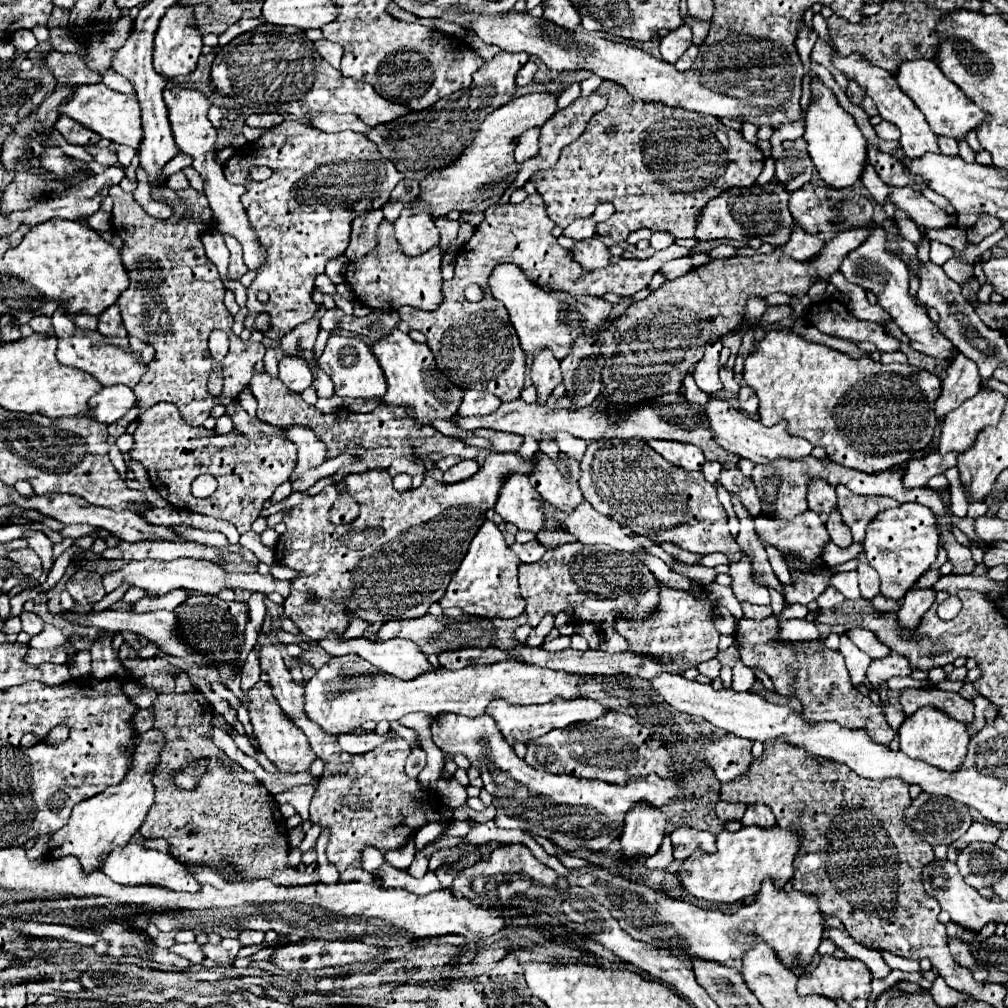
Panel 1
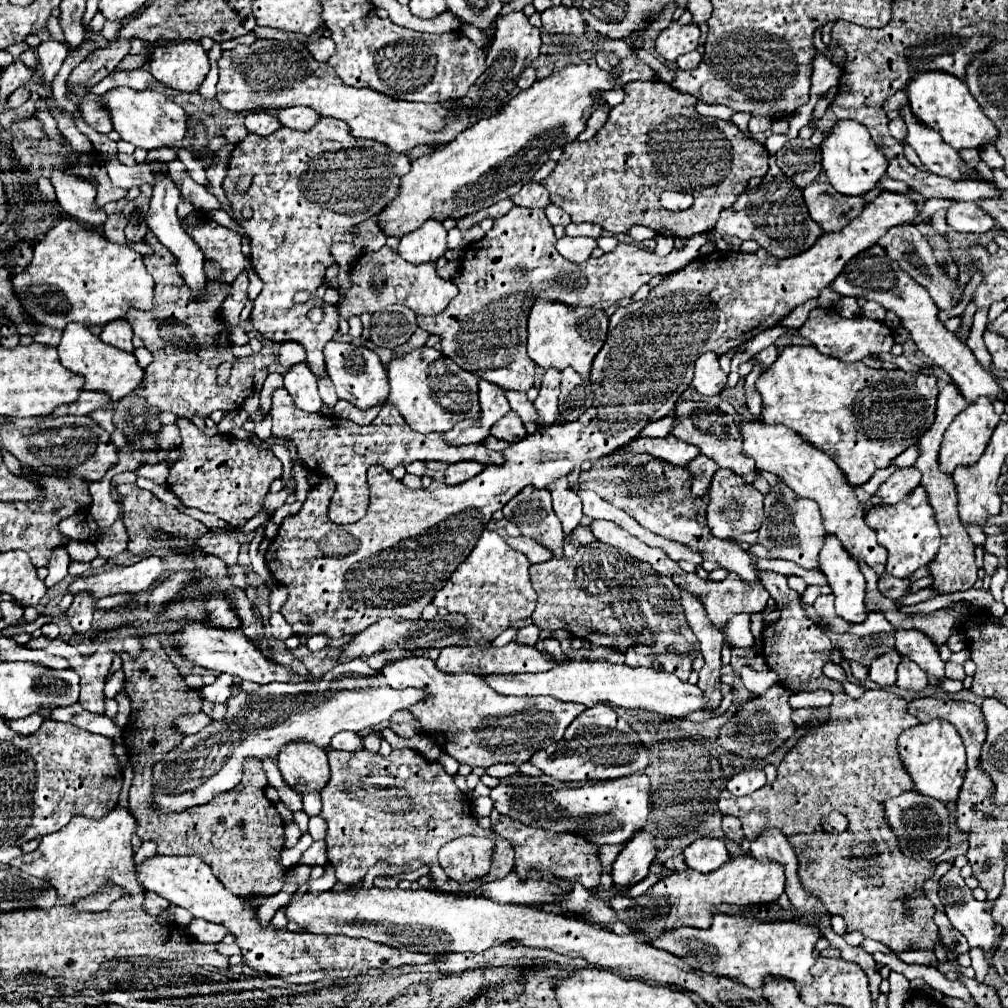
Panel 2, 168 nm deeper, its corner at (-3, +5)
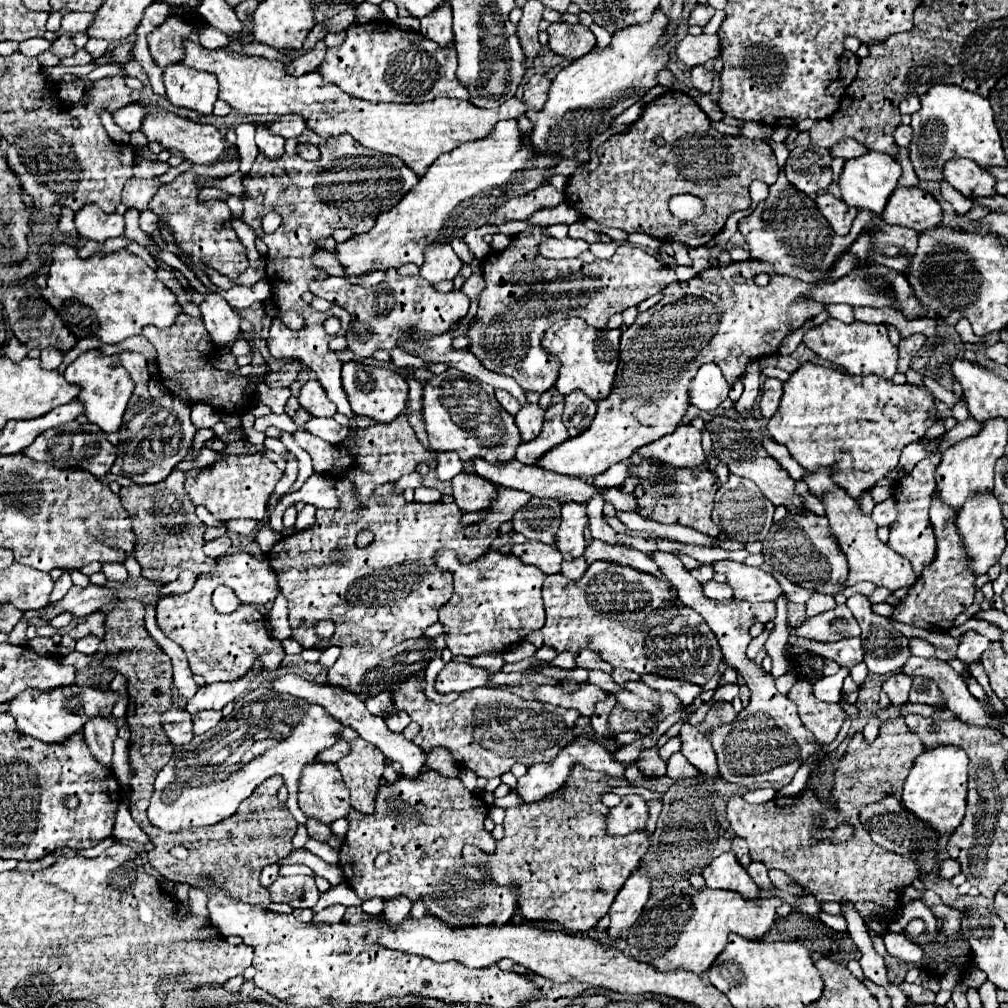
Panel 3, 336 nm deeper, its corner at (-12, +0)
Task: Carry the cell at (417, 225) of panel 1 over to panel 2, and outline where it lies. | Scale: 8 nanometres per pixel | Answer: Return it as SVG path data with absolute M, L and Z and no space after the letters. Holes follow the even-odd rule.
M428 219L416 231L404 235L400 239L398 253L402 259L410 263L426 263L436 261L446 251L446 229L440 221Z

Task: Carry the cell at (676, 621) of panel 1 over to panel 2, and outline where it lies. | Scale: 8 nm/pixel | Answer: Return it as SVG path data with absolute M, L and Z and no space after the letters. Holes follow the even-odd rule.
M628 647L626 655L626 665L630 667L654 667L654 669L664 669L674 673L680 681L688 681L692 673L692 661L694 655L676 655L676 653L660 653L660 655L640 655L634 653L632 647Z

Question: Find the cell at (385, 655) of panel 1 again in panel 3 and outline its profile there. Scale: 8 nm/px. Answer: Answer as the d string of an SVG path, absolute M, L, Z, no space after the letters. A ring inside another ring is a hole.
M411 676L409 680L401 682L399 690L393 694L397 708L405 710L411 716L411 720L415 720L421 726L421 732L413 738L413 742L425 752L439 746L447 748L453 754L453 758L461 764L461 768L469 768L477 776L483 776L483 778L503 776L517 762L525 766L533 766L537 762L553 760L559 754L559 750L565 748L573 740L573 726L575 726L575 720L579 718L579 712L575 710L567 710L567 708L543 704L543 702L527 702L503 688L485 688L485 686L473 688L469 692L463 692L461 698L457 698L449 706L429 700L423 694L423 688L425 688L425 680Z

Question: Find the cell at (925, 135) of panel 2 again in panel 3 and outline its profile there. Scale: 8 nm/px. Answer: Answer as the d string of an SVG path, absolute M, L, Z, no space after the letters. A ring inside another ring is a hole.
M961 158L961 160L949 160L945 166L945 180L959 190L967 198L983 198L993 196L995 192L995 178L973 164L973 160Z

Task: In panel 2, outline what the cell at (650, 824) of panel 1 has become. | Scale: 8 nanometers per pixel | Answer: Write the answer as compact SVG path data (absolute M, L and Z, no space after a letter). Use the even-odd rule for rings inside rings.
M644 829L636 831L634 837L626 841L624 849L620 851L620 855L612 865L614 885L618 889L624 889L632 883L642 881L648 875L648 867L654 861L654 855L656 855L656 837Z

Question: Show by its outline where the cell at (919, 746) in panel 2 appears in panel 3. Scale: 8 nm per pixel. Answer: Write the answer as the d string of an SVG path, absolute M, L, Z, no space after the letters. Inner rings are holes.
M941 746L925 750L911 768L903 792L901 804L907 812L913 812L921 822L929 824L939 836L953 834L965 816L967 804L967 752L957 746Z

